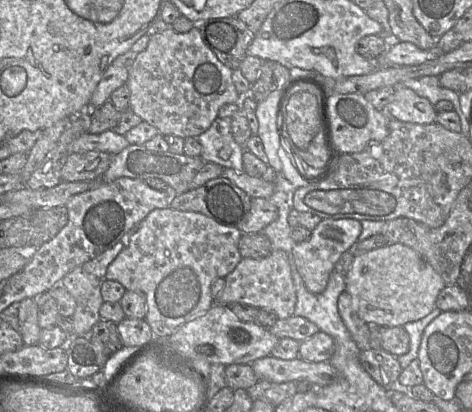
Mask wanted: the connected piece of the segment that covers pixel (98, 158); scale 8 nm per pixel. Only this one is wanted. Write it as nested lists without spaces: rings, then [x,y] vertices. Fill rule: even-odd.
[[[98,151],[70,154],[61,170],[61,182],[93,180],[108,169],[111,157],[108,153]]]

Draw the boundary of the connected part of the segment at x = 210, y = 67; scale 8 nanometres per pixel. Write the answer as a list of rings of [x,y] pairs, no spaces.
[[[196,25],[186,33],[178,33],[173,28],[167,29],[161,33],[150,36],[147,47],[138,54],[132,66],[129,68],[128,80],[126,86],[129,89],[129,109],[132,110],[143,121],[154,126],[163,136],[178,136],[183,139],[187,137],[198,137],[204,133],[218,117],[218,111],[221,106],[229,103],[240,103],[241,95],[237,92],[232,80],[233,70],[222,64],[216,55],[205,45],[200,31]]]

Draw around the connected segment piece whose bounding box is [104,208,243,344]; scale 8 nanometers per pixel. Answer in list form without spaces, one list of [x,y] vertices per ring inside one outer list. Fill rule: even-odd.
[[[172,208],[154,209],[138,225],[129,244],[108,266],[104,279],[118,281],[126,290],[145,295],[145,320],[152,330],[156,344],[159,344],[180,326],[206,313],[215,304],[211,284],[217,278],[225,278],[241,261],[238,243],[242,234],[238,228],[221,225],[201,213]]]

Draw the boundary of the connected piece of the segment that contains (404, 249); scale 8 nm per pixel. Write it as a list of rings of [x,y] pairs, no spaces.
[[[400,243],[355,255],[345,283],[359,317],[368,325],[379,327],[403,327],[427,316],[436,307],[438,294],[446,286],[440,275],[414,249]]]

